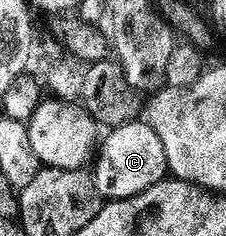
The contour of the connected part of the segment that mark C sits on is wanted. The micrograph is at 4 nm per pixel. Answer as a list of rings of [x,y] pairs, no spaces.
[[[135,119],[123,125],[113,126],[106,138],[101,138],[93,158],[92,176],[98,194],[106,201],[128,199],[132,195],[140,195],[140,191],[148,191],[156,183],[167,180],[168,170],[164,147],[147,125],[145,120]]]

